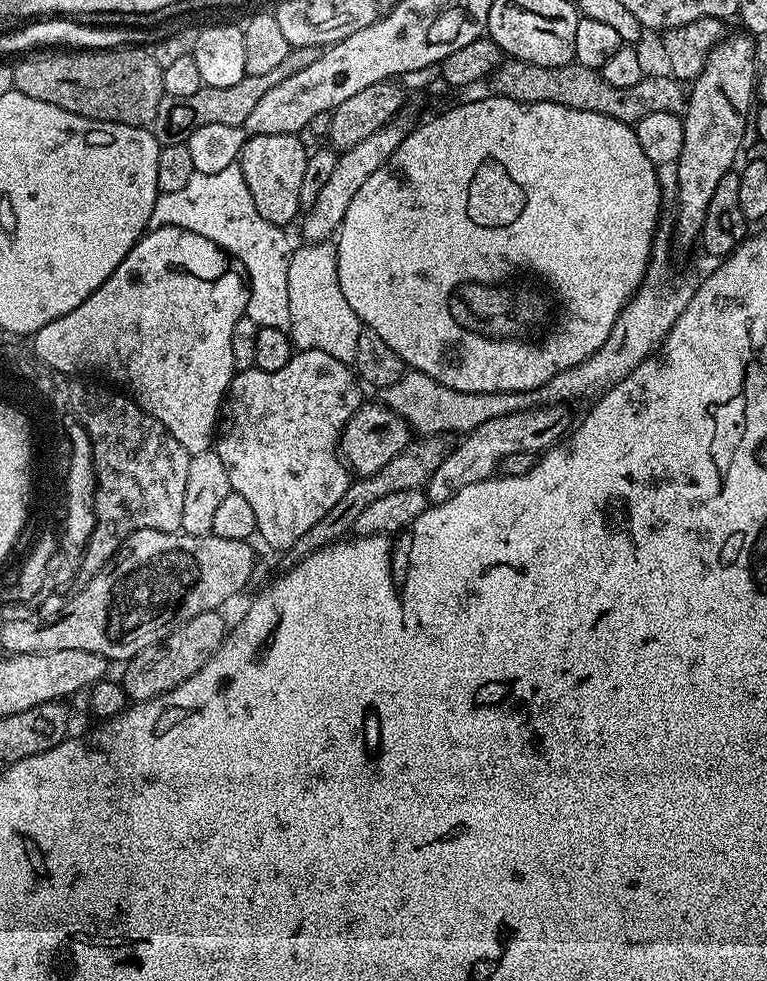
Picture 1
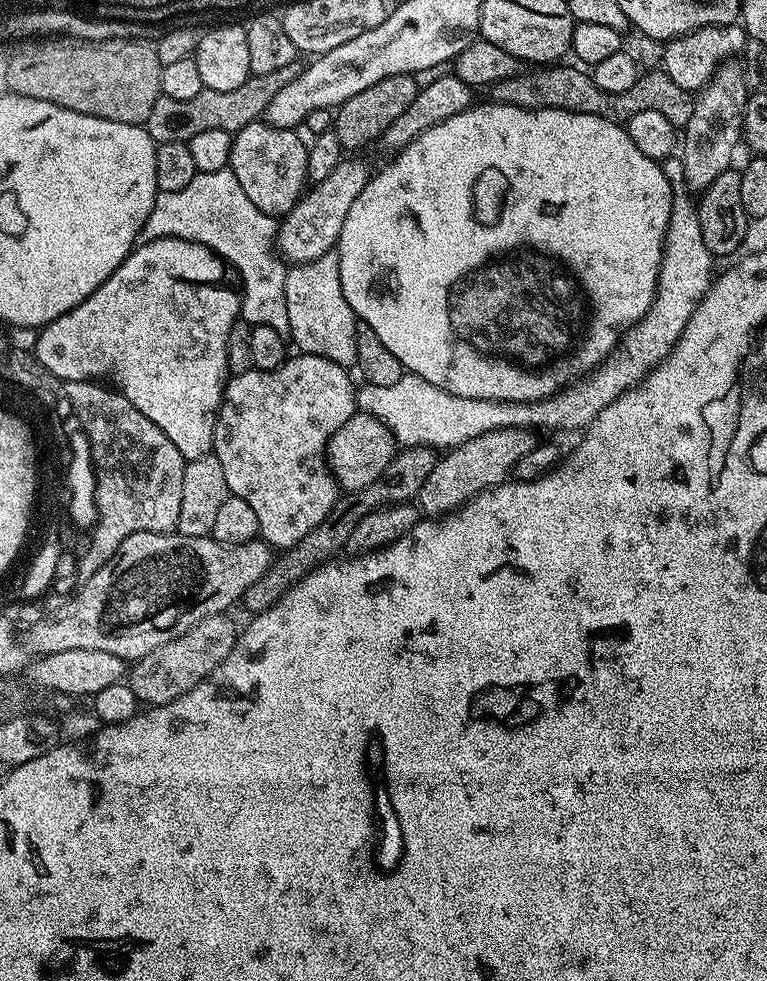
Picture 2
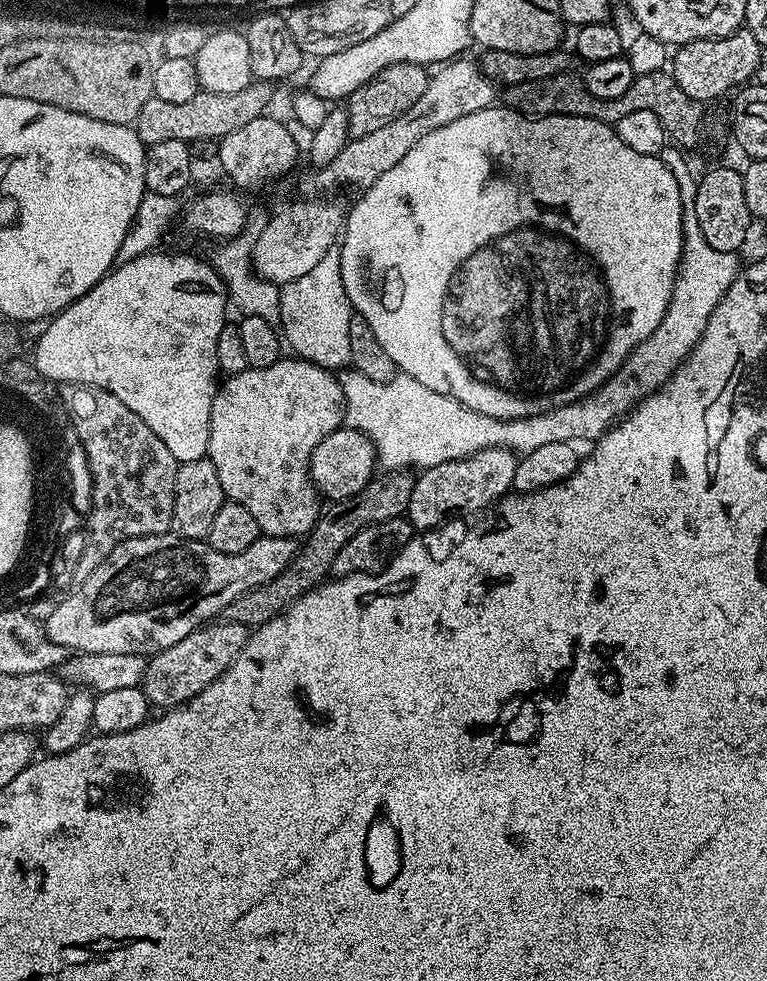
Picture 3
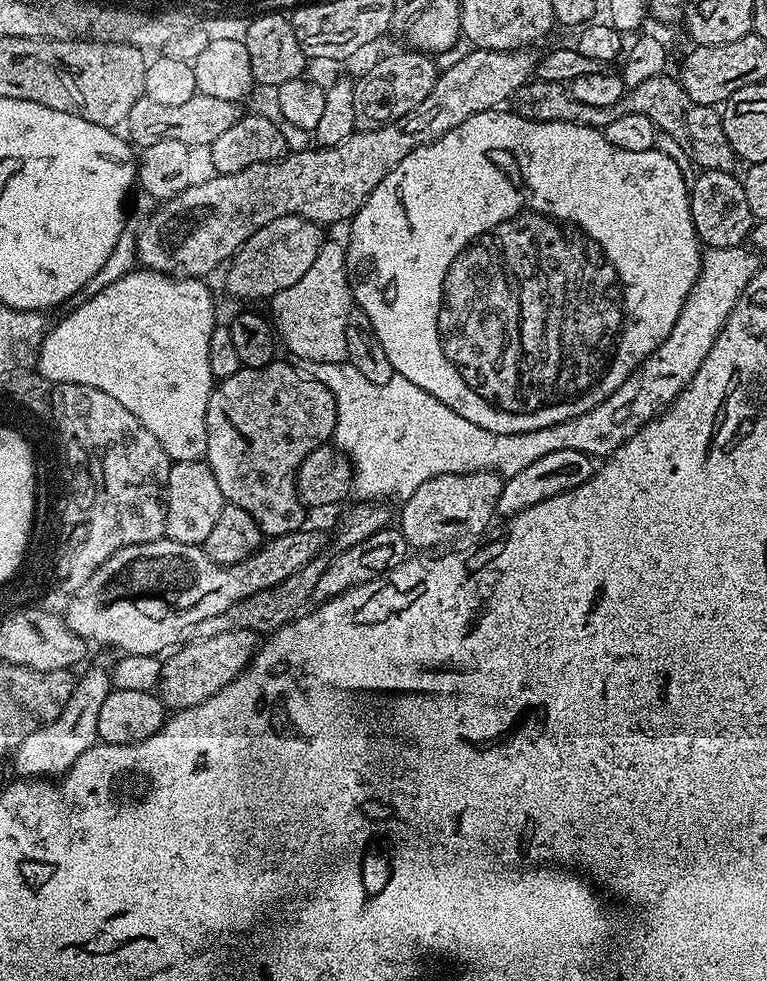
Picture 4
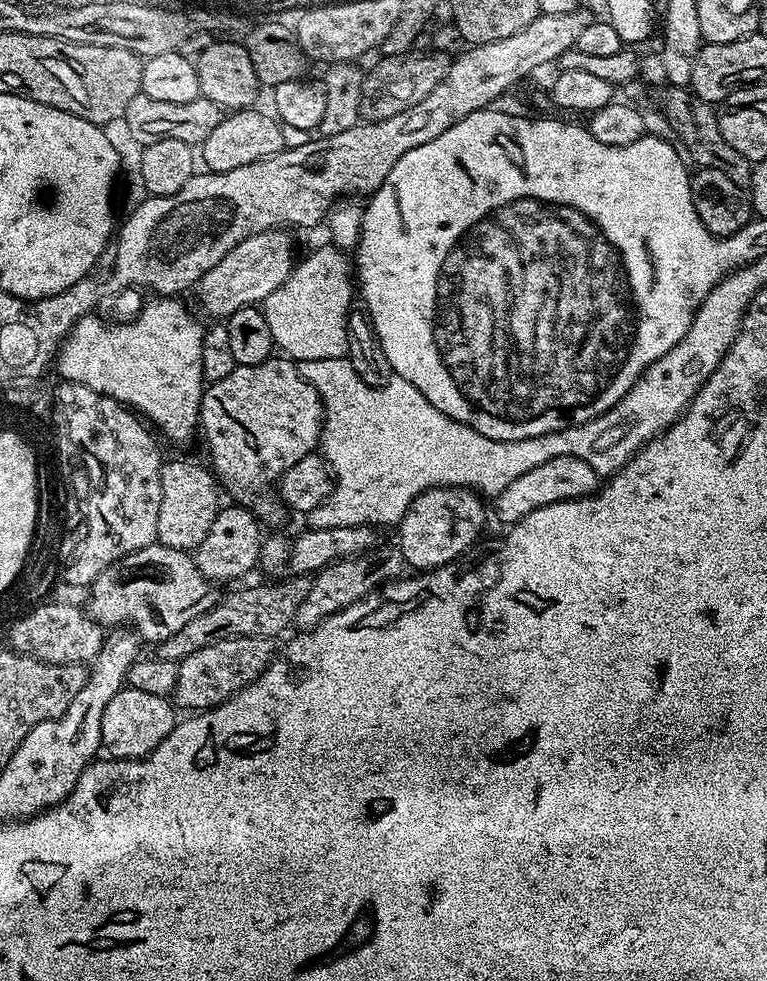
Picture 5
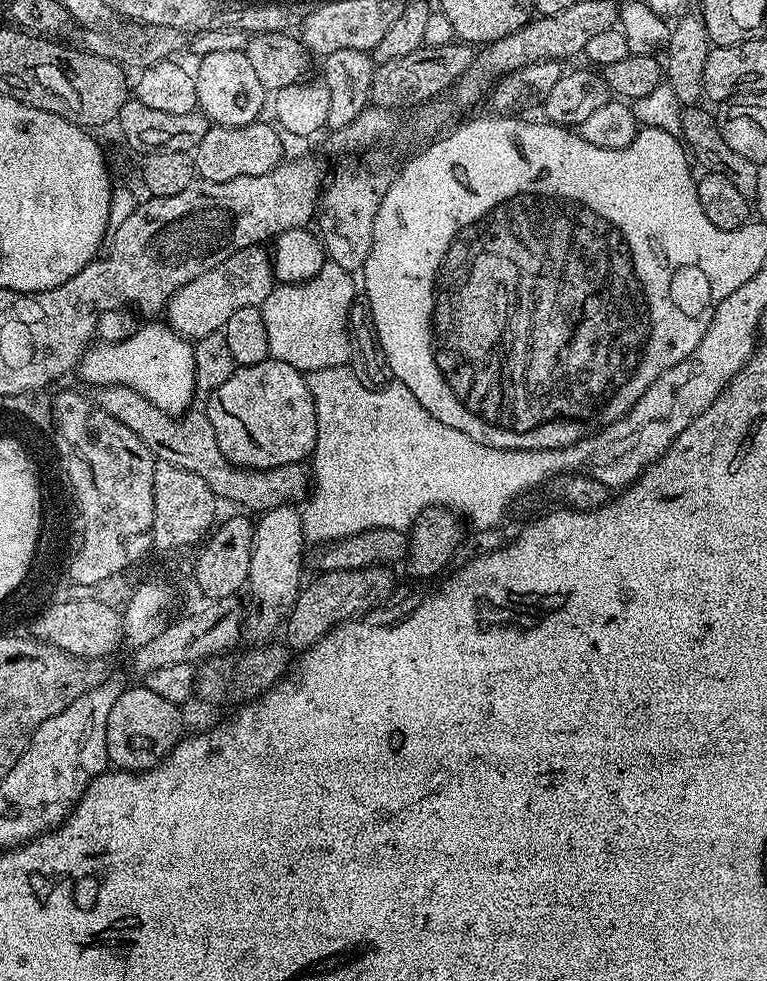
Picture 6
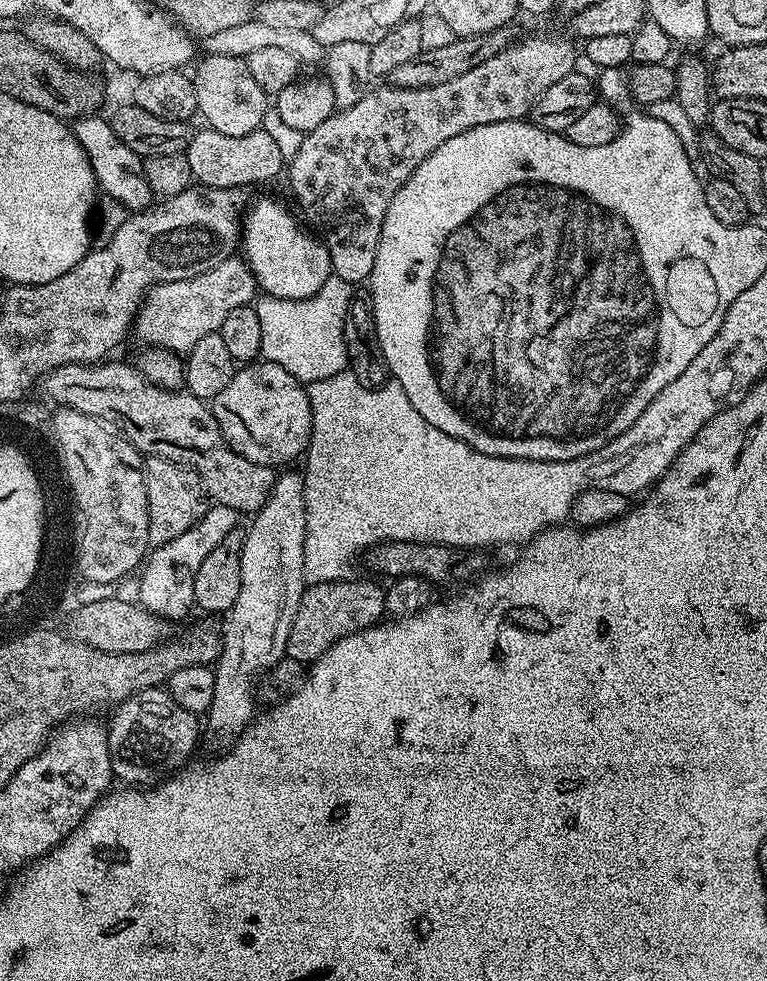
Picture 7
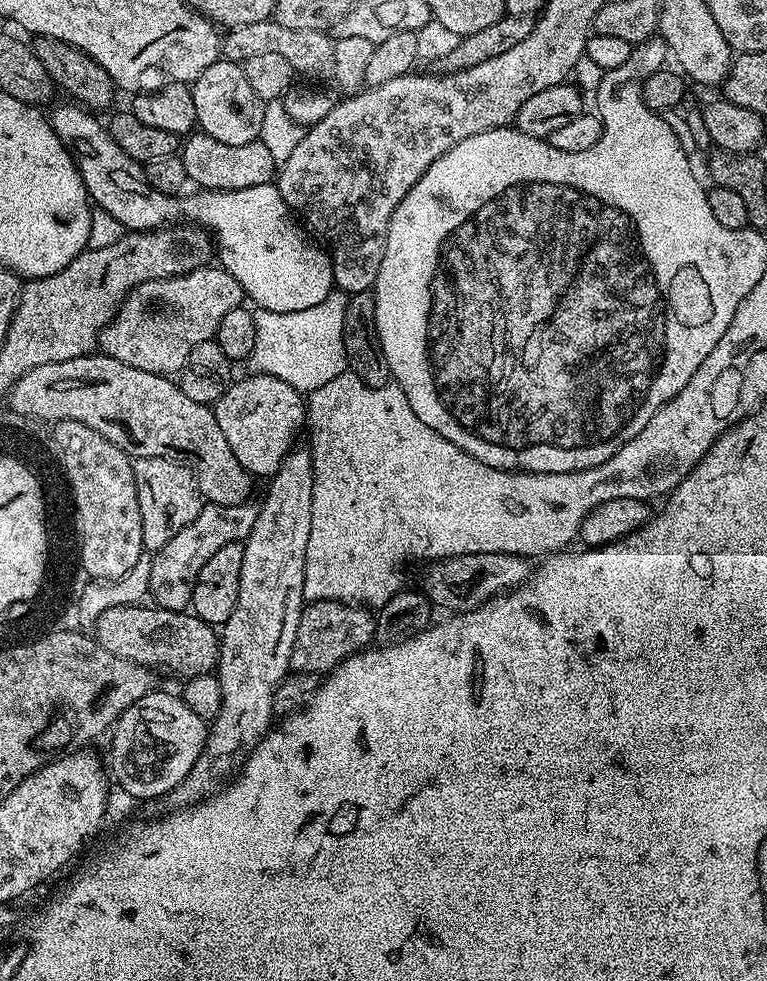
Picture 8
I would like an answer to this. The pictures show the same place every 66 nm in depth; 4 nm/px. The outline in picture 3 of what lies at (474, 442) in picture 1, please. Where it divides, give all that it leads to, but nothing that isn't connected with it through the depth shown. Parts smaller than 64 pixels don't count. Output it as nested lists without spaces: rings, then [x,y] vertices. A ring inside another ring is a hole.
[[[490,447],[462,460],[423,469],[415,477],[406,518],[413,529],[421,532],[431,531],[464,514],[487,511],[513,489],[517,462],[517,455],[511,449]]]

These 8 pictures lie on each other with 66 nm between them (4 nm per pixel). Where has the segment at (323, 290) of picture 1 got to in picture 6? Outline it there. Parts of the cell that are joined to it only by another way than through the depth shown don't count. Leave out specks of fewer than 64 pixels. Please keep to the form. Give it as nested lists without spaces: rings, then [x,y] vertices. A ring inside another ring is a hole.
[[[326,262],[314,278],[303,280],[301,284],[277,283],[259,305],[266,322],[269,357],[286,362],[305,374],[330,366],[347,365],[352,358],[348,316],[358,296],[357,281],[355,284],[352,279],[353,273]]]

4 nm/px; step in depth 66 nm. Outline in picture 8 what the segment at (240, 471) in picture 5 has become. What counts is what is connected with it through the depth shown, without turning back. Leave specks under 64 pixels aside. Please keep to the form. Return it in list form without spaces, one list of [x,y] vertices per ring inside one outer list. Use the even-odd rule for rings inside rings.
[[[248,374],[245,380],[237,379],[233,382],[226,394],[216,401],[214,411],[230,450],[234,450],[234,458],[238,458],[244,469],[256,478],[270,478],[276,473],[282,458],[297,443],[296,435],[302,432],[306,424],[306,400],[300,391],[282,382],[282,378],[259,374]]]

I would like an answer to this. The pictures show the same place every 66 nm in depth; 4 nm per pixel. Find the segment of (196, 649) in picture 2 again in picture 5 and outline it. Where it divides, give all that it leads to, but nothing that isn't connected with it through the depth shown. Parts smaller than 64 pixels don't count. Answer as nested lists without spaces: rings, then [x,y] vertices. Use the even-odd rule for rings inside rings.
[[[235,636],[219,640],[202,650],[194,650],[185,660],[179,661],[178,682],[174,693],[177,709],[207,710],[217,708],[223,700],[230,699],[235,692],[254,682],[273,663],[273,641],[267,636]]]

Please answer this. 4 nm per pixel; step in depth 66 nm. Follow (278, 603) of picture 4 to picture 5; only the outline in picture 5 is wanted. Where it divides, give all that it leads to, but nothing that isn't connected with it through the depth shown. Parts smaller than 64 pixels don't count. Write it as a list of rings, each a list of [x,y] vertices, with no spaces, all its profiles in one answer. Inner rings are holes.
[[[312,576],[287,577],[285,584],[268,584],[265,588],[240,588],[237,592],[232,592],[228,597],[217,599],[216,605],[202,614],[198,618],[190,618],[182,630],[170,638],[159,641],[159,659],[175,660],[177,662],[185,660],[194,650],[202,650],[202,646],[210,646],[219,640],[229,640],[235,636],[267,636],[276,638],[276,635],[283,630],[287,624],[291,625],[298,614],[298,606],[310,594]]]

